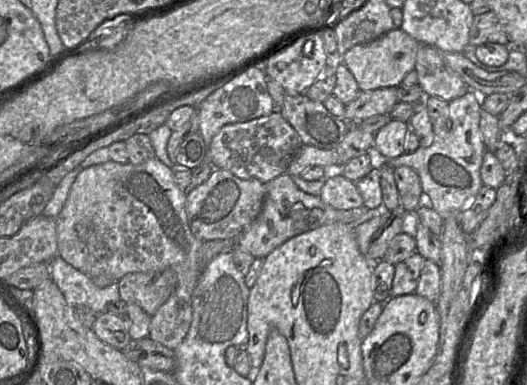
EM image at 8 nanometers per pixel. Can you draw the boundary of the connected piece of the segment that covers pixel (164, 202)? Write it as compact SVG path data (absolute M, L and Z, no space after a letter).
M156 156L151 157L145 162L137 165L131 164L130 162L120 164L110 160L103 164L90 166L84 169L77 176L76 180L71 186L68 198L61 212L56 217L58 247L57 255L62 257L74 268L85 273L91 278L99 275L105 275L114 281L119 281L124 275L128 273L151 271L156 272L162 271L168 267L172 267L176 270L178 274L178 285L173 293L170 295L170 297L167 299L167 301L157 309L154 315L151 316L150 331L148 335L152 340L172 350L174 350L181 344L190 328L190 324L192 321L192 293L202 273L202 271L199 270L198 251L203 241L197 239L190 229L185 209L186 196L187 192L182 190L175 182L174 171L167 165L163 164Z

